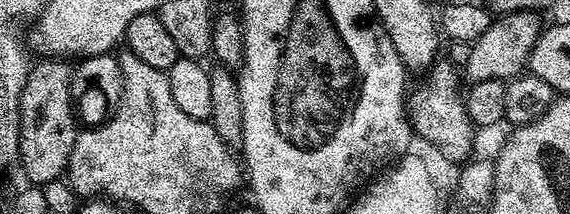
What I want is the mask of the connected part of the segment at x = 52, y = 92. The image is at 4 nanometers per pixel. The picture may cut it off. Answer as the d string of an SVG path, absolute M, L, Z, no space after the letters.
M41 58L29 69L29 77L23 86L23 94L19 94L19 165L25 171L30 185L49 186L52 180L66 175L71 150L75 146L75 138L79 131L77 120L73 117L74 97L71 94L71 78L73 73L70 65L61 58Z

